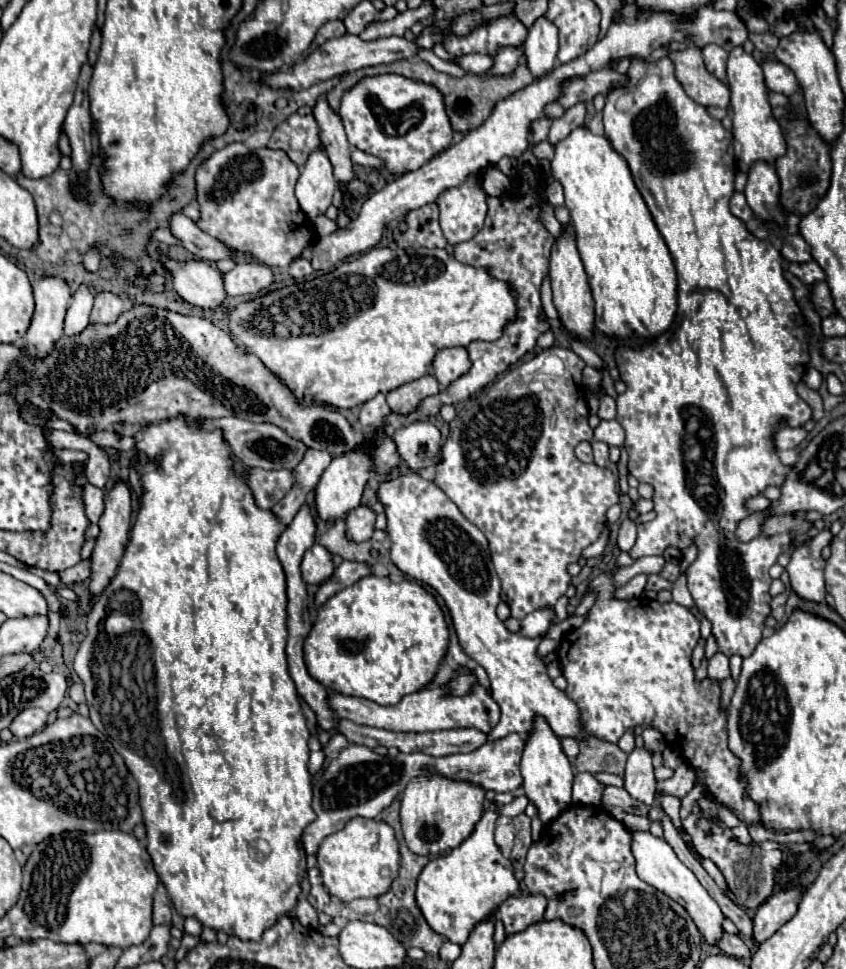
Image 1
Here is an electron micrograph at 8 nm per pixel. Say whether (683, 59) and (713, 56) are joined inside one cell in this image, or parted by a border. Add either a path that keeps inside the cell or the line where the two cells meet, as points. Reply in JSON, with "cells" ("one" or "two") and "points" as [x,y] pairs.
{"cells":"two","points":[[701,49],[702,58],[706,70],[708,70],[708,72],[711,72],[714,76],[716,76],[718,80],[726,82]]}

